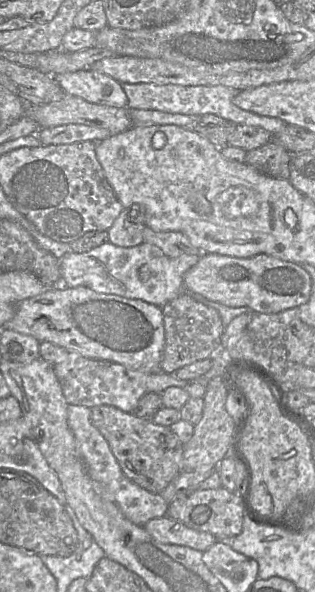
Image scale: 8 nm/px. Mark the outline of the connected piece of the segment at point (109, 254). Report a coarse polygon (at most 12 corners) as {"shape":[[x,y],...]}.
{"shape":[[107,241],[60,259],[61,286],[141,299],[161,308],[188,294],[224,327],[249,307],[187,290],[199,257],[169,258],[145,242]]}

